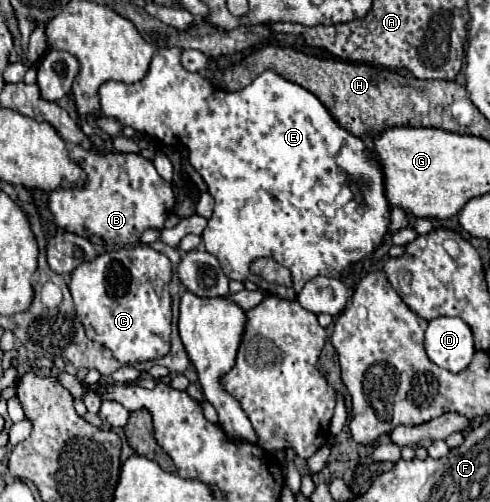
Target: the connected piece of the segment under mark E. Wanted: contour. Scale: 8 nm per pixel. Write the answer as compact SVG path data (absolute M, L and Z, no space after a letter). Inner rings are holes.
M162 47L156 51L156 55L152 57L152 63L150 63L150 69L146 73L146 77L138 83L132 83L132 85L126 85L126 83L118 83L118 81L106 81L100 85L98 89L98 95L100 95L100 115L102 117L108 117L108 119L116 119L122 127L134 127L136 131L140 133L148 133L148 135L154 135L158 139L164 139L166 137L166 143L172 145L174 139L178 139L180 143L184 143L188 147L190 164L202 175L202 179L206 181L208 185L208 191L210 195L214 197L216 205L214 205L214 213L202 233L202 241L204 241L204 249L208 253L212 253L224 273L230 277L230 279L236 279L236 281L254 281L262 291L270 293L270 295L278 295L282 299L296 299L296 295L300 293L302 285L318 275L326 275L326 277L340 277L340 271L346 269L350 263L356 263L360 261L362 257L370 255L374 249L380 247L382 243L382 237L386 235L388 231L388 225L390 225L390 205L386 201L386 195L384 195L384 177L382 177L382 169L376 161L376 157L370 153L368 149L368 141L360 139L360 137L354 137L352 133L348 133L346 129L342 129L332 117L330 113L324 109L324 105L318 101L318 97L314 97L310 91L302 89L300 85L296 83L290 83L286 79L282 79L280 75L276 75L274 71L264 71L262 75L258 75L248 87L240 91L220 91L214 87L210 87L210 83L200 77L198 73L190 73L182 67L180 63L180 55L182 55L182 49L174 49L174 47ZM262 257L272 257L274 261L278 261L280 265L284 265L290 273L292 273L292 287L282 287L282 285L272 285L268 281L264 281L262 277L254 275L252 273L252 263L256 259L262 259Z

